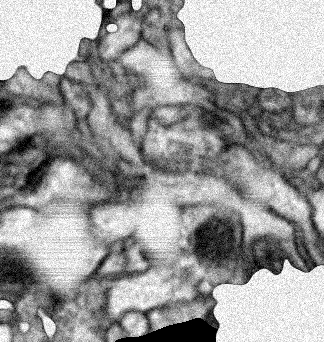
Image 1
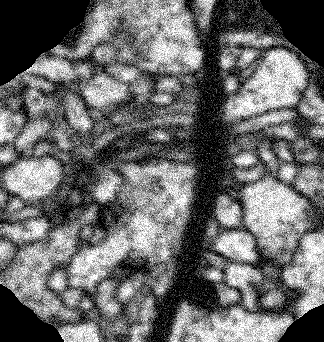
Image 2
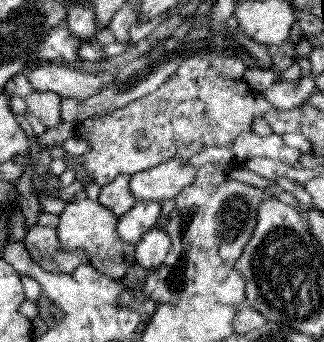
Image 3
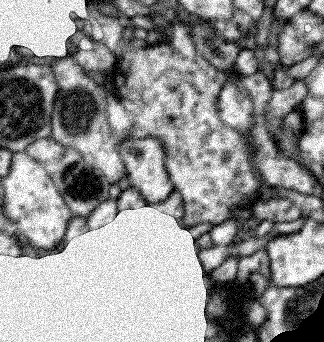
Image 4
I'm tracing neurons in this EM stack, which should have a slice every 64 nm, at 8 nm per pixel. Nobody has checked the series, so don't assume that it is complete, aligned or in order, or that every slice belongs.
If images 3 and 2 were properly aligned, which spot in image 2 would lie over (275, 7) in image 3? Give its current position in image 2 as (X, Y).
(22, 170)

